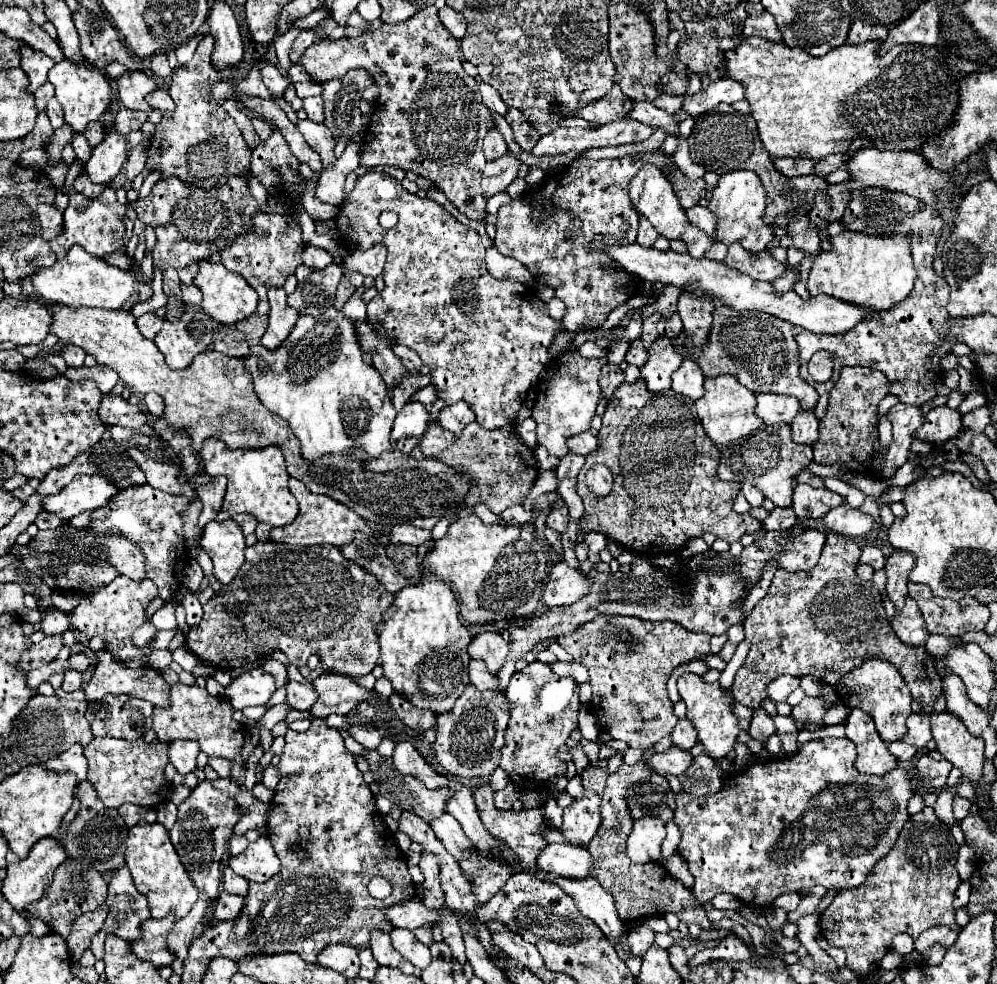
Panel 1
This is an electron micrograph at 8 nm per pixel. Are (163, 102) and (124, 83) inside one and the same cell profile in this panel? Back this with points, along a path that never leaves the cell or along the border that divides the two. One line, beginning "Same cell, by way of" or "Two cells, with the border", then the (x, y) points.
Two cells, with the border (152, 110), (151, 107), (149, 107), (146, 98), (149, 93), (156, 91), (160, 86)

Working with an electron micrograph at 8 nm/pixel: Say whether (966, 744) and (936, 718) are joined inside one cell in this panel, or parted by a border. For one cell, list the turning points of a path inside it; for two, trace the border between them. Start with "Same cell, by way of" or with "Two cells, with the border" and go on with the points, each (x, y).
Same cell, by way of (948, 734)

